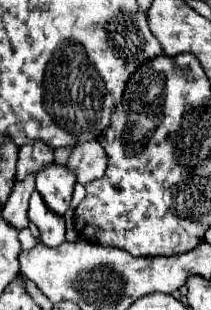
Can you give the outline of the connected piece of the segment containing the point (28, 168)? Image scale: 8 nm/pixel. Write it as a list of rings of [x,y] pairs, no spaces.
[[[30,142],[20,148],[18,152],[18,172],[16,180],[26,178],[28,174],[38,174],[44,166],[54,162],[54,150],[48,148],[44,142]]]

